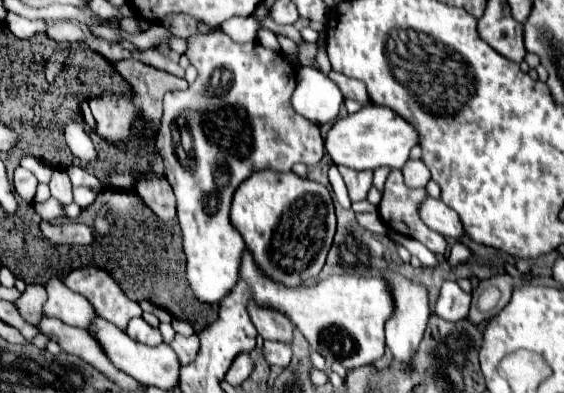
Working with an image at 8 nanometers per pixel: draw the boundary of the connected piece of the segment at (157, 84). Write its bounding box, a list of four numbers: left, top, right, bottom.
[89,60,189,148]

